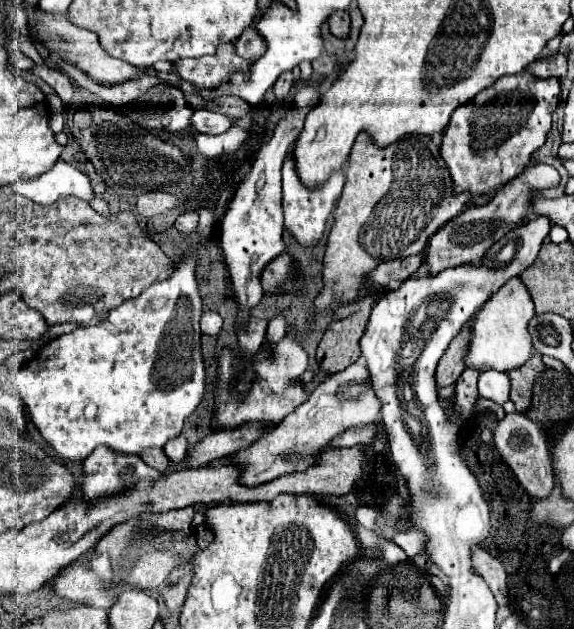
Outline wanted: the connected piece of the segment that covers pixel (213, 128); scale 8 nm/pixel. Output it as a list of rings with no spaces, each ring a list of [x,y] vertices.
[[[198,108],[198,110],[194,110],[194,114],[192,114],[192,118],[190,118],[190,126],[192,126],[196,132],[216,136],[216,134],[226,132],[226,130],[232,126],[232,120],[226,118],[226,116],[220,114],[220,112],[206,110],[206,108]]]

